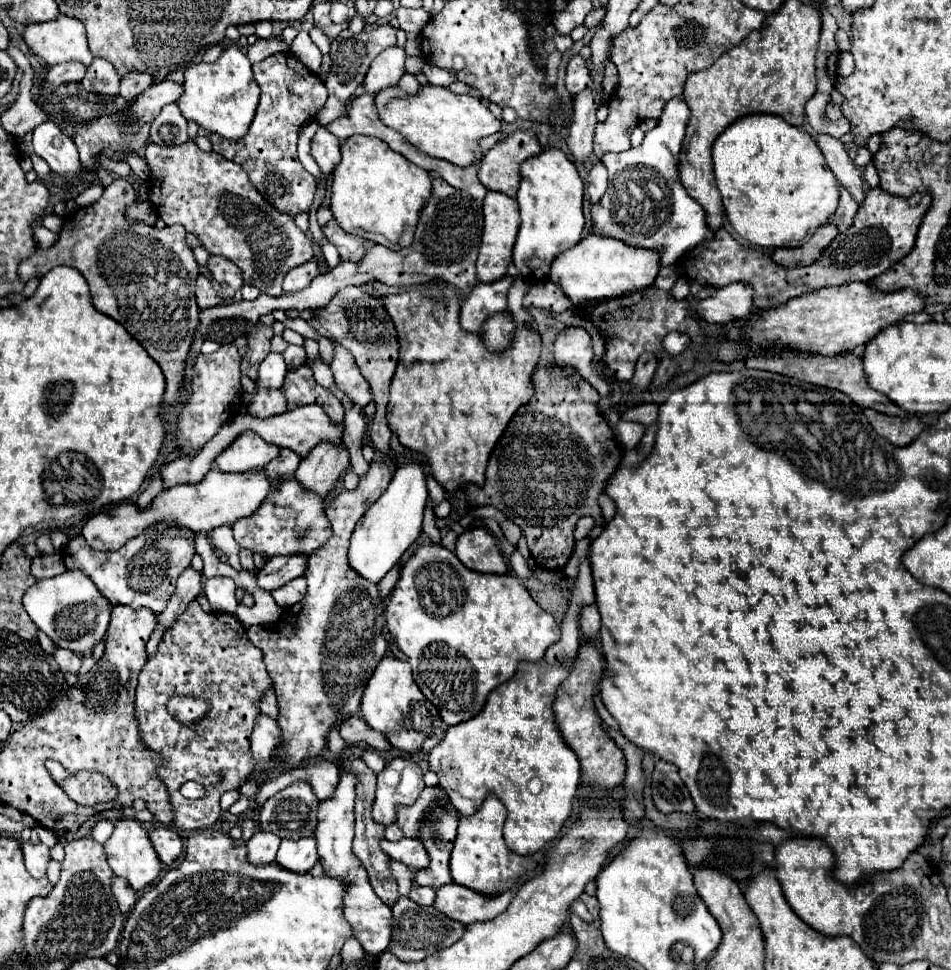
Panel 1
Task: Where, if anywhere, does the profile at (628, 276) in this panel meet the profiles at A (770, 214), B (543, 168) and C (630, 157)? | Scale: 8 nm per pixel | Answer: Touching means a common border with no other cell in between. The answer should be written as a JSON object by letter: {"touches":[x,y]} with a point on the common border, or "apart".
{"A":"apart","B":{"touches":[561,252]},"C":{"touches":[628,245]}}

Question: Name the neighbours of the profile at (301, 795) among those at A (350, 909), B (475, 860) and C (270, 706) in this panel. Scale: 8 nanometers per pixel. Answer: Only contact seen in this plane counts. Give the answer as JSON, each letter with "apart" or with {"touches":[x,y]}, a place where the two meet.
{"A":{"touches":[317,818]},"B":"apart","C":"apart"}

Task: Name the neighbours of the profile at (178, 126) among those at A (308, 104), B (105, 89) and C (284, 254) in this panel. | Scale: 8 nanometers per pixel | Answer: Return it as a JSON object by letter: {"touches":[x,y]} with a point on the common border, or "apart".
{"A":"apart","B":"apart","C":{"touches":[167,145]}}

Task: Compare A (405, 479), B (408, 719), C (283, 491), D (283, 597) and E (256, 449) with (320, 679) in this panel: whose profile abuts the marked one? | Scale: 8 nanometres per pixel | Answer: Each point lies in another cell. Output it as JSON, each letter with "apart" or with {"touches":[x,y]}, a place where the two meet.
{"A":{"touches":[354,529]},"B":{"touches":[368,681]},"C":{"touches":[330,526]},"D":{"touches":[304,595]},"E":"apart"}

